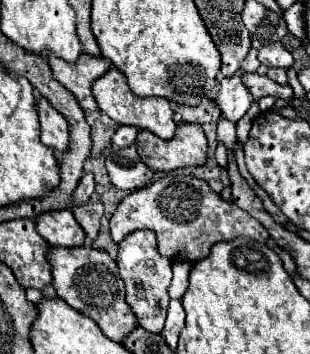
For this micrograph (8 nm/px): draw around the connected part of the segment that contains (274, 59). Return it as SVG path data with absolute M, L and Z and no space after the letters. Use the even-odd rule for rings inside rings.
M273 42L267 44L265 48L259 50L259 62L265 66L275 66L275 68L291 68L293 66L293 54L281 44L281 42Z

